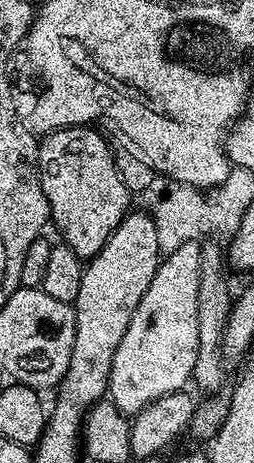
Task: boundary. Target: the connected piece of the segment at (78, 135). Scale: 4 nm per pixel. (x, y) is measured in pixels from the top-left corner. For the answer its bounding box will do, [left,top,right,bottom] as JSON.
[39,125,129,259]

